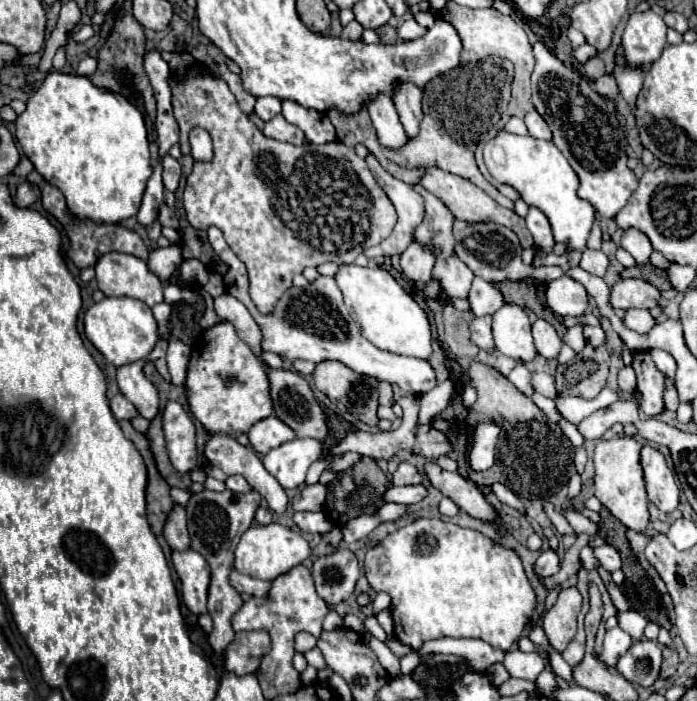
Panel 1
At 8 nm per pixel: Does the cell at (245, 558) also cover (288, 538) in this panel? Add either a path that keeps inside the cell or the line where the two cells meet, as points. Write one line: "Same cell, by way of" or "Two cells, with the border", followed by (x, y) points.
Same cell, by way of (267, 543)

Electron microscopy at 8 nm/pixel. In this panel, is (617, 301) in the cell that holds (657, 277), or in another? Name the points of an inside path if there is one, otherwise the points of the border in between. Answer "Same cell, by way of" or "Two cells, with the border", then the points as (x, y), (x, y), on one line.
Two cells, with the border (622, 278), (642, 278), (644, 279), (644, 281), (648, 281), (648, 283), (655, 285), (656, 289), (659, 289), (662, 293)

